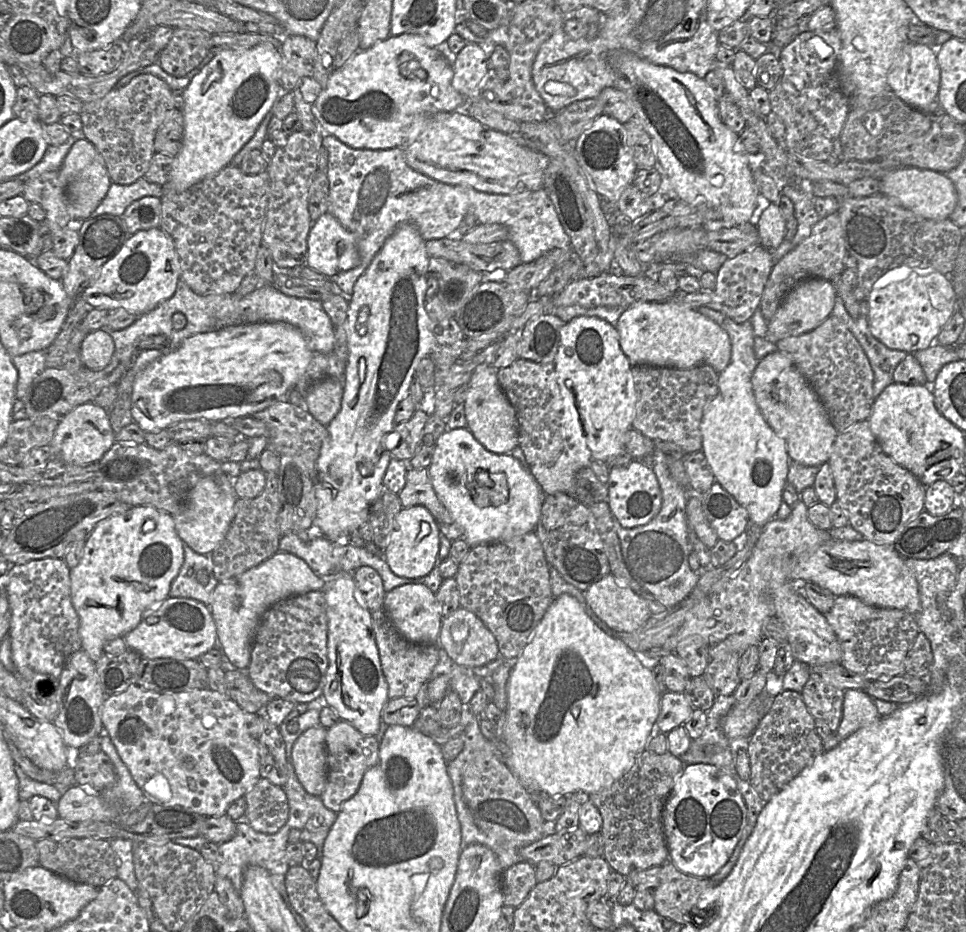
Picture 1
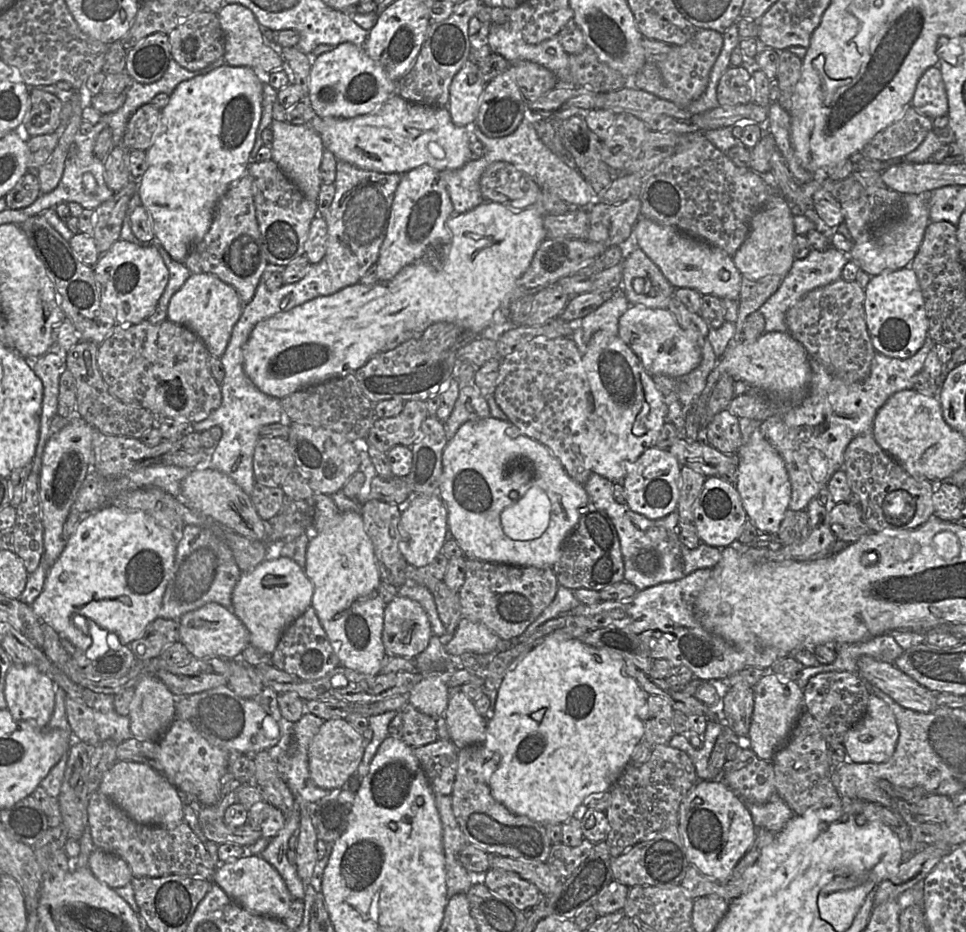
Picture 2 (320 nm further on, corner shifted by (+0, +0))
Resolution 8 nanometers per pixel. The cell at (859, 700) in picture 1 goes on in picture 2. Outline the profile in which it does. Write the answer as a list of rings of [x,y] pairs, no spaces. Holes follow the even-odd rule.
[[[871,693],[863,719],[851,728],[843,741],[848,760],[855,763],[884,763],[894,754],[899,728],[891,708]]]

